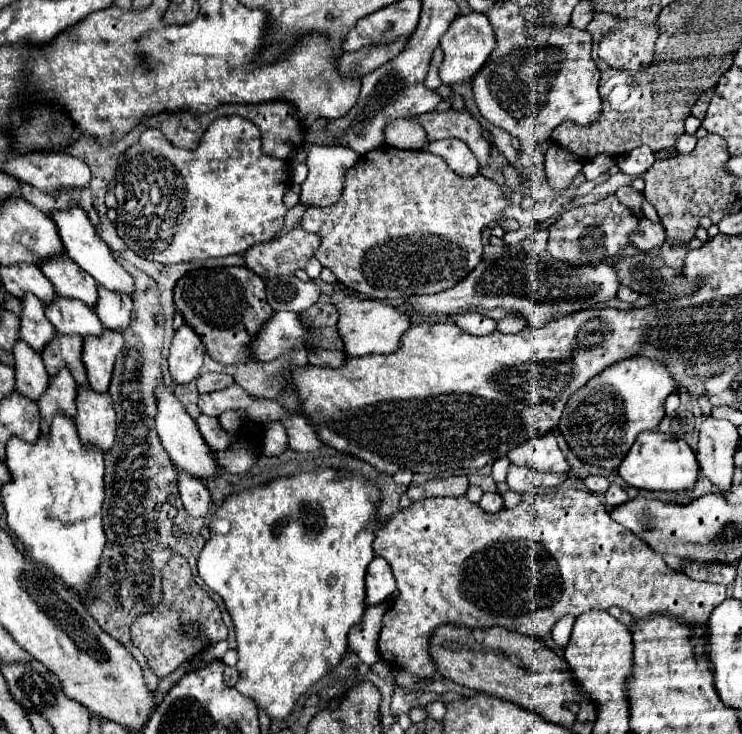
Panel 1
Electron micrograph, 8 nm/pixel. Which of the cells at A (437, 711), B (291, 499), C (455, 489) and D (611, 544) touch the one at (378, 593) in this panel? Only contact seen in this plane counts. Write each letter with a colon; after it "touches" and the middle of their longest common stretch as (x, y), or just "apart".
A: apart
B: touches (364, 580)
C: apart
D: touches (391, 569)

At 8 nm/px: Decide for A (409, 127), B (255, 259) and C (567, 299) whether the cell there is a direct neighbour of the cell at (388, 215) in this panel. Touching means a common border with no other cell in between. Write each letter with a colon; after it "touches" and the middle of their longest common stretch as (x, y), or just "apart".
A: touches (403, 148)
B: touches (312, 233)
C: touches (450, 286)

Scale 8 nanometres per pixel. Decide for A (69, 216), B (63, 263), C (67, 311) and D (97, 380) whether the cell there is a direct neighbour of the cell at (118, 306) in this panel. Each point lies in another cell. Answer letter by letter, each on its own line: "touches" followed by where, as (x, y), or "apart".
A: touches (115, 292)
B: touches (98, 298)
C: touches (99, 319)
D: touches (114, 330)

